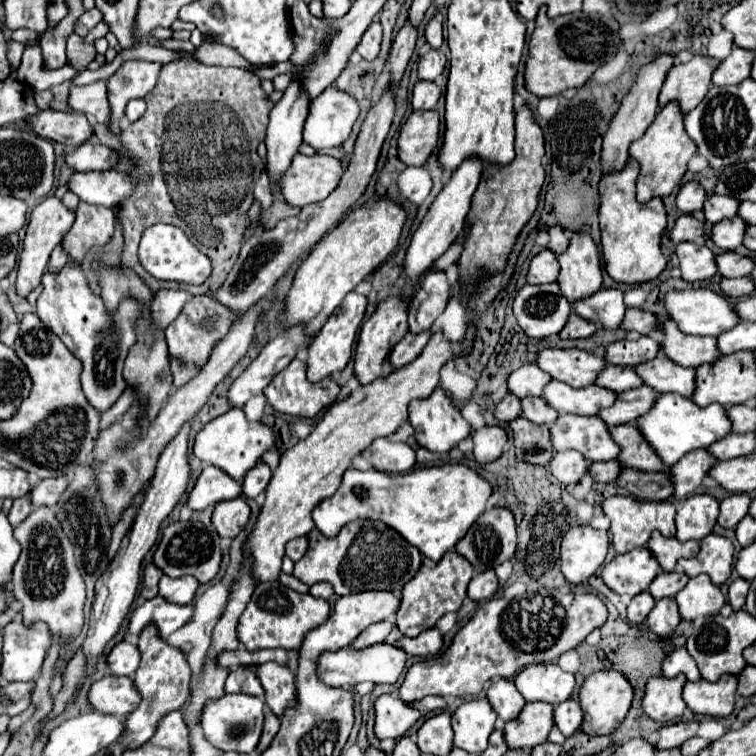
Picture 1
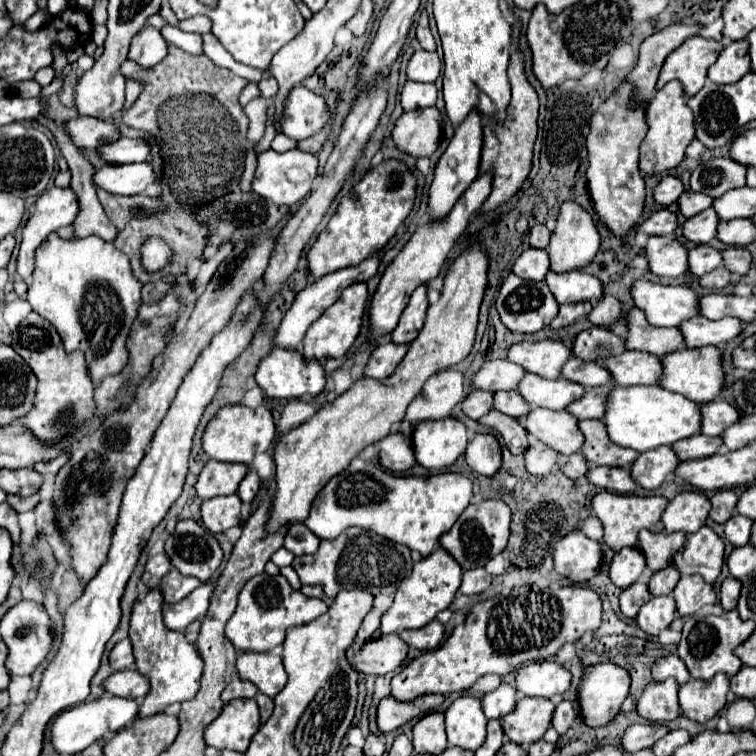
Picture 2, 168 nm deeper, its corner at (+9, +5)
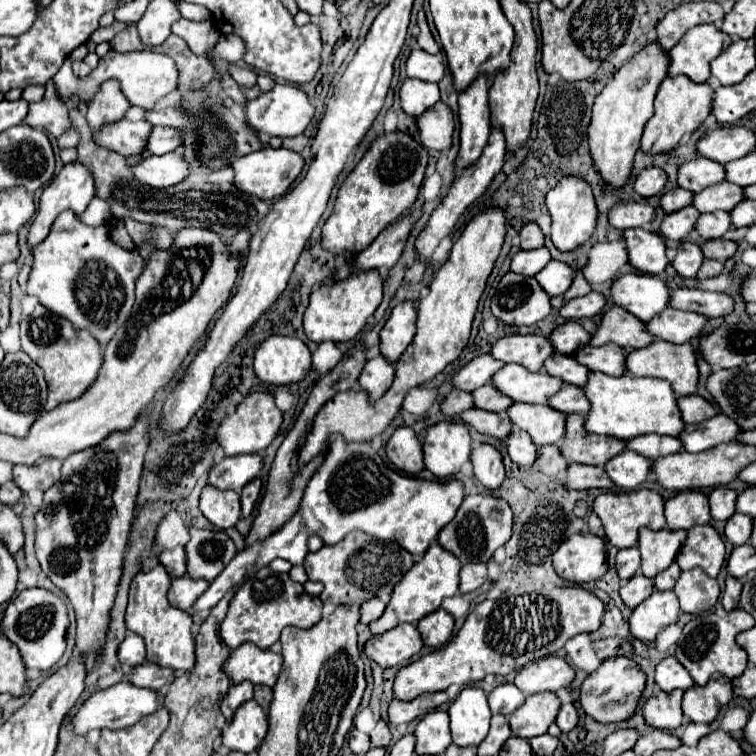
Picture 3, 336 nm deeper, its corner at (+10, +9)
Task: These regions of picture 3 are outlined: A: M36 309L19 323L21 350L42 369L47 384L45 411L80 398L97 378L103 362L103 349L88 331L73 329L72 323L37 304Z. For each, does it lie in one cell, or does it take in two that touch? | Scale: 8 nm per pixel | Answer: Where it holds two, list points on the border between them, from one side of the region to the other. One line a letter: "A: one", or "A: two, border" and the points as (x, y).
A: one

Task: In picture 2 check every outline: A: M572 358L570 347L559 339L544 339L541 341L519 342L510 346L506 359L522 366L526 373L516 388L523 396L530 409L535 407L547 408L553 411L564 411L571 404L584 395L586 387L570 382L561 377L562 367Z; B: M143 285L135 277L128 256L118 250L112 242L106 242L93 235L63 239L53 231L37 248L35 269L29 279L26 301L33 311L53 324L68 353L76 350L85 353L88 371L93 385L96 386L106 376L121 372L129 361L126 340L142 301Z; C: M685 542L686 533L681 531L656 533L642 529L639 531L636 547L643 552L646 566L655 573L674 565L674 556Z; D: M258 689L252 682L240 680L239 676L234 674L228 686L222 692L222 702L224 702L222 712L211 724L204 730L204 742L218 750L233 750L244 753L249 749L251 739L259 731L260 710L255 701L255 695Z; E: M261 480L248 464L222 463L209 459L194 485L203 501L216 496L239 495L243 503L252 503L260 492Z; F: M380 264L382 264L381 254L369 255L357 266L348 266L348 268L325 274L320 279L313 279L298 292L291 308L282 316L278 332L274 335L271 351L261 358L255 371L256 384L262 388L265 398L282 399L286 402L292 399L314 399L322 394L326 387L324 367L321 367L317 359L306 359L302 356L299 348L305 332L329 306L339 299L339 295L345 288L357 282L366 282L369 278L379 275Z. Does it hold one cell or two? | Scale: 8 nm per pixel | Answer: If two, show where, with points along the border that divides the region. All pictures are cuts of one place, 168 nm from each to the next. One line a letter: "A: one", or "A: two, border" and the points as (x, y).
A: two, border (526, 372), (536, 373), (546, 378), (560, 377)
B: one
C: one
D: two, border (253, 699), (235, 698), (224, 704)
E: two, border (250, 467), (238, 483), (236, 493)
F: two, border (272, 346), (282, 347), (287, 350), (298, 348)

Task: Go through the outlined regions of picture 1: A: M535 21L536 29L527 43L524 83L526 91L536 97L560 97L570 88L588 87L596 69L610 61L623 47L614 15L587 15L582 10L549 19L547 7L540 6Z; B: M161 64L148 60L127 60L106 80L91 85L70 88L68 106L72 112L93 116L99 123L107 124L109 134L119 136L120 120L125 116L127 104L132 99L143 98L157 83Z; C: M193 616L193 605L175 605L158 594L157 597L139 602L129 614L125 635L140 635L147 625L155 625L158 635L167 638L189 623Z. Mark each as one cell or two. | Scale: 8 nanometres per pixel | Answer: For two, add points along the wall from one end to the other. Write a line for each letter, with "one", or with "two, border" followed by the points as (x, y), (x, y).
A: one
B: two, border (105, 80), (106, 96), (110, 111), (107, 123)
C: one

